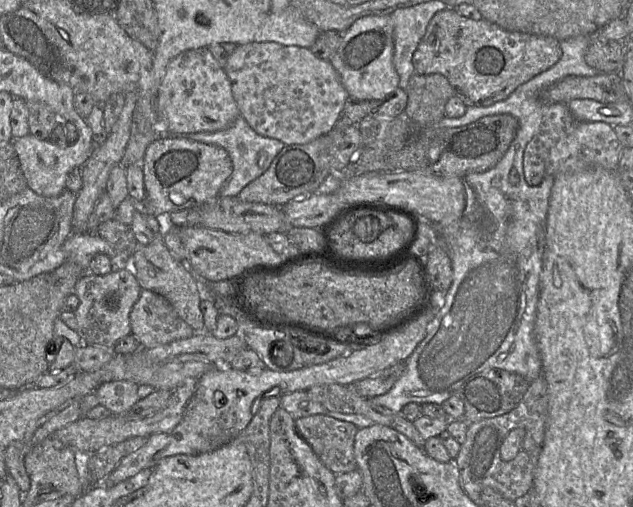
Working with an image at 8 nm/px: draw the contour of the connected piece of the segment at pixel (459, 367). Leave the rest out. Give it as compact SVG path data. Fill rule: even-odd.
M581 35L559 41L561 57L559 60L520 85L507 98L486 107L467 107L462 117L445 116L436 125L439 128L456 128L467 125L487 115L509 114L518 121L514 140L505 155L490 169L471 172L463 177L467 186L467 204L464 214L448 225L437 224L439 241L446 249L453 268L453 280L445 295L444 305L428 325L426 337L419 343L405 361L406 369L394 386L385 394L373 397L372 403L401 413L408 403L443 404L456 395L458 389L473 375L486 369L503 369L517 373L529 381L542 375L542 360L534 338L537 304L539 300L540 275L546 242L546 217L553 177L546 177L537 185L529 185L524 177L523 156L527 144L535 135L547 104L541 101L541 91L567 76L591 77L601 72L588 66L585 54L589 46L589 36ZM516 169L519 182L510 182L509 175Z

